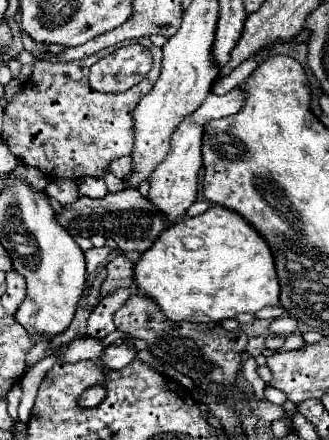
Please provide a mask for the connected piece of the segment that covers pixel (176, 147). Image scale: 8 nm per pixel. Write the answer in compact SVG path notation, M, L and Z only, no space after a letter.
M233 88L231 92L227 92L223 96L209 94L209 98L205 98L205 102L189 118L185 118L181 122L181 126L177 126L177 130L173 132L169 154L149 176L151 190L147 196L159 208L159 212L165 214L167 222L173 222L173 220L185 216L189 206L197 200L197 182L199 182L197 176L199 176L199 168L201 168L201 138L203 138L205 124L215 118L225 118L225 116L237 114L243 108L245 98L247 98L245 92L239 88Z

